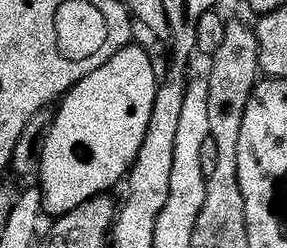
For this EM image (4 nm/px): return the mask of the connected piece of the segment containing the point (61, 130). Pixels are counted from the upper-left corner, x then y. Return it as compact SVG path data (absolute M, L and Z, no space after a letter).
M130 44L119 50L113 58L106 60L106 64L98 68L98 72L90 72L86 80L82 80L63 95L55 111L38 173L38 189L44 195L45 215L59 216L74 212L74 208L78 208L83 202L115 191L115 186L119 182L121 185L127 179L133 164L136 163L138 148L142 148L146 124L150 124L150 112L154 112L158 74L156 78L152 56L142 47Z

